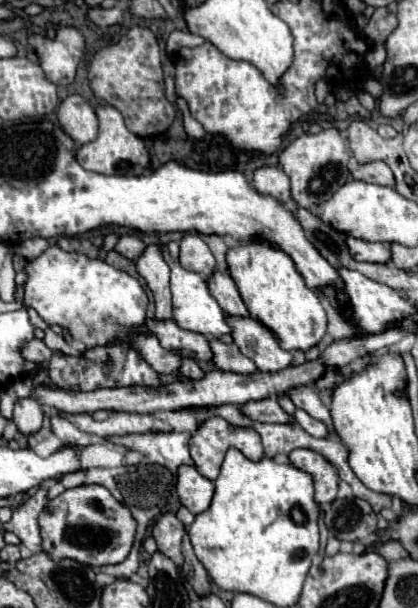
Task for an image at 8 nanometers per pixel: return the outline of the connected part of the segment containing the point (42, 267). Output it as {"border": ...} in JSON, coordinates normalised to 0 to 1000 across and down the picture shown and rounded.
{"border":[[[124,403],[91,426],[62,436],[67,462],[57,469],[57,498],[81,505],[115,535],[144,535],[191,558],[206,571],[254,567],[273,558],[306,558],[311,567],[364,600],[378,613],[426,613],[435,587],[383,571],[364,551],[321,551],[316,541],[349,525],[354,488],[330,459],[273,442],[254,429],[211,426],[191,416],[158,416]]]}

